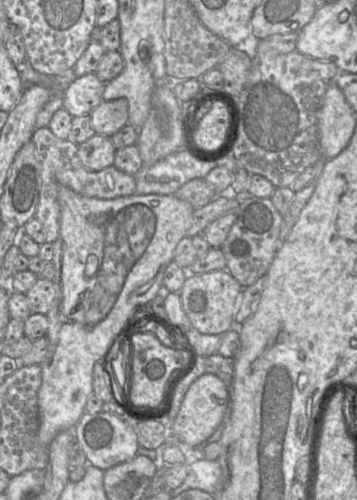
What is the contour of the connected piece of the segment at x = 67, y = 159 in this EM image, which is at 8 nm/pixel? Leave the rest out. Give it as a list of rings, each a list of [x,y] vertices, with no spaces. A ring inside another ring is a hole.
[[[49,127],[35,129],[31,141],[39,154],[42,188],[35,213],[45,230],[45,240],[54,243],[59,236],[60,205],[58,202],[59,186],[65,186],[75,193],[97,199],[114,199],[136,194],[135,177],[118,170],[114,165],[101,171],[89,171],[78,157],[78,144],[55,136]]]

